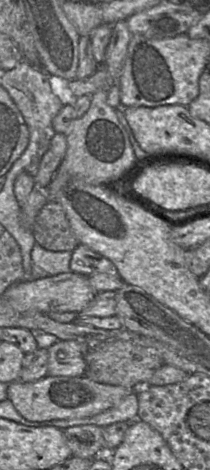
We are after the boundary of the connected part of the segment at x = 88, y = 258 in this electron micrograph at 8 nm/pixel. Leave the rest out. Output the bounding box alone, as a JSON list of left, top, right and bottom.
[70,244,119,277]

